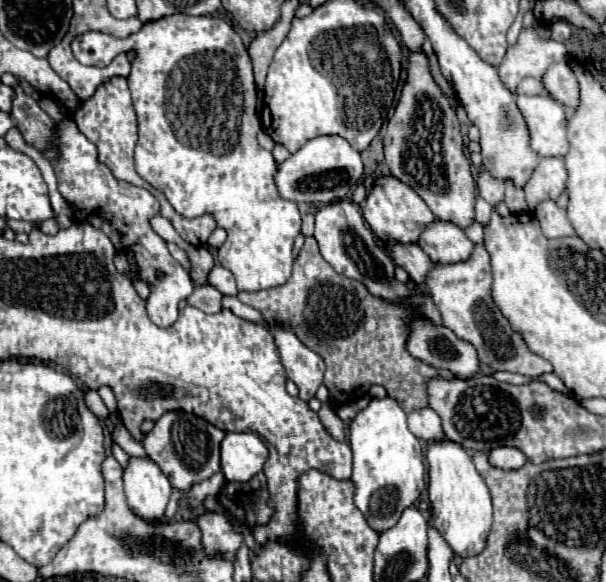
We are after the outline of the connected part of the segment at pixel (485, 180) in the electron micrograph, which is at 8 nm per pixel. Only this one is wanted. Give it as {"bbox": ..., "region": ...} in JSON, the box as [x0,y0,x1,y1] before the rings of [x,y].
{"bbox":[476,170,504,206],"region":[[[486,170],[478,176],[476,186],[478,186],[478,194],[480,194],[490,206],[494,206],[496,202],[500,202],[500,200],[504,198],[504,182],[492,178]]]}

